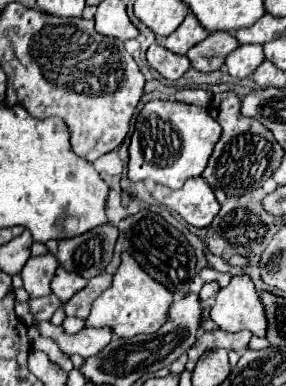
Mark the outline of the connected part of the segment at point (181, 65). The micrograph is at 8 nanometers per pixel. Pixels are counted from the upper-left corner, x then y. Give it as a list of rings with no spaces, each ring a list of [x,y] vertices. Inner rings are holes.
[[[158,43],[150,45],[150,49],[146,53],[146,59],[148,59],[148,65],[152,69],[156,69],[160,75],[164,75],[168,81],[180,79],[190,69],[188,57],[176,55],[172,51],[168,51],[166,47],[158,45]]]

